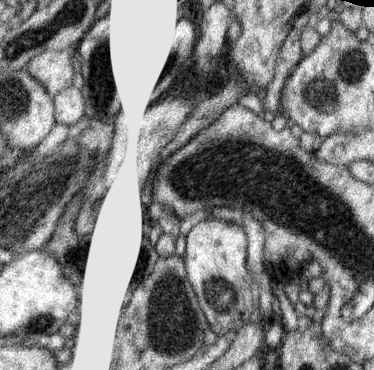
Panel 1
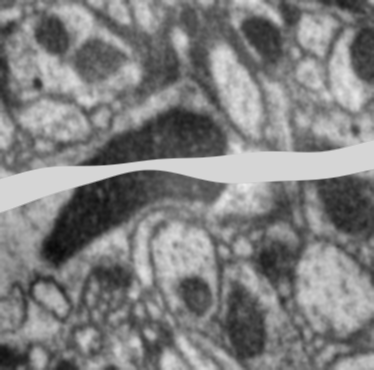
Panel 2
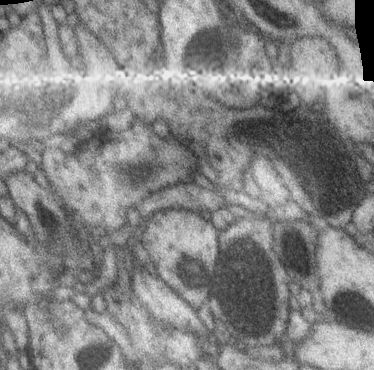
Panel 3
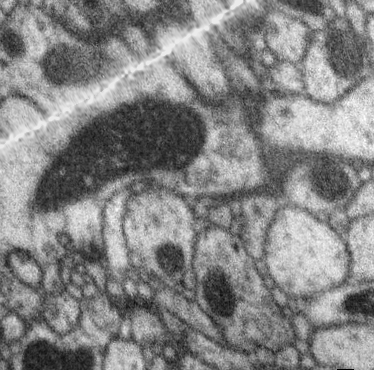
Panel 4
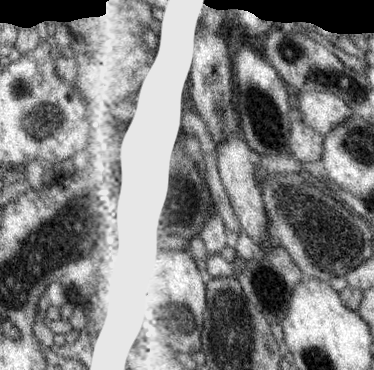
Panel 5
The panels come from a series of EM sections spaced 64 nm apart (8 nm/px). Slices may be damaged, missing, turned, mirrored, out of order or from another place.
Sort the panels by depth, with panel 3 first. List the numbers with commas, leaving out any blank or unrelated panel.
3, 5, 1, 2, 4

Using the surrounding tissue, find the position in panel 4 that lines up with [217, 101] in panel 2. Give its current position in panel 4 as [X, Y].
[192, 94]

